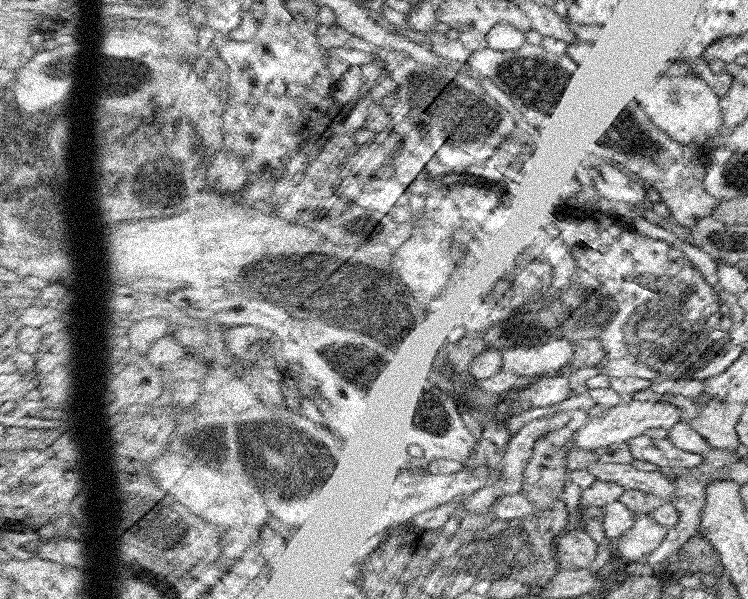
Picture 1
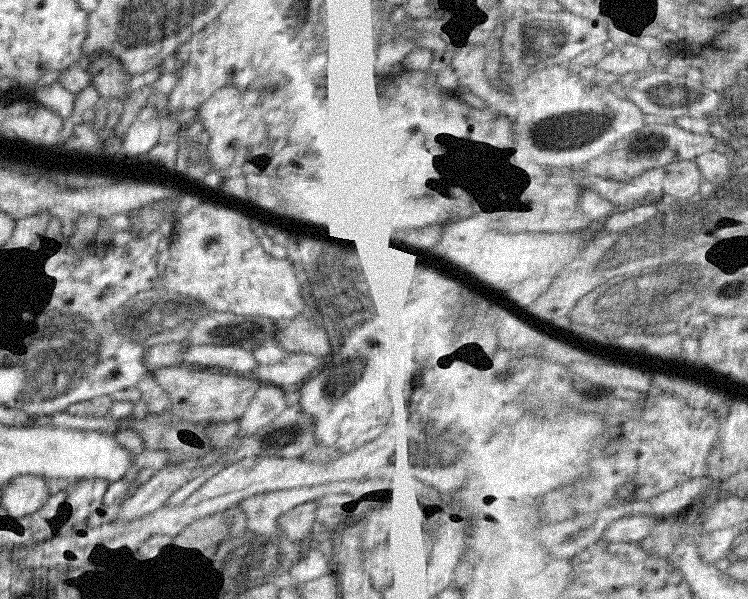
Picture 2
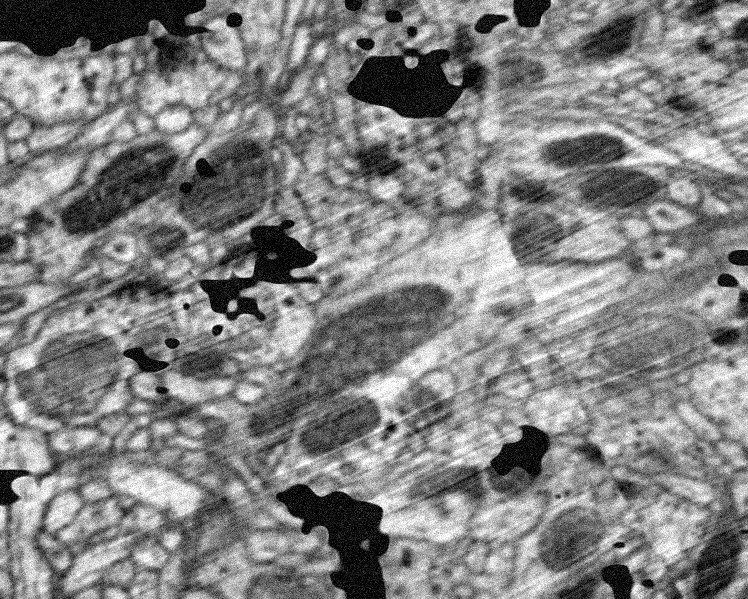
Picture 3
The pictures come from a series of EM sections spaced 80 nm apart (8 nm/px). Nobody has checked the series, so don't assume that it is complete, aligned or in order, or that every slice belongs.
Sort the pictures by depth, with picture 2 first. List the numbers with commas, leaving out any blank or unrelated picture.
2, 1, 3

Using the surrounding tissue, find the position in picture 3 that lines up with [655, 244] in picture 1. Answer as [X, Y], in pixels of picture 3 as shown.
[78, 301]

